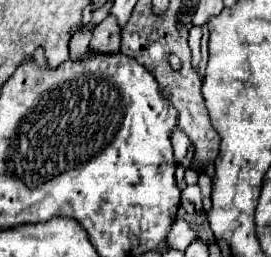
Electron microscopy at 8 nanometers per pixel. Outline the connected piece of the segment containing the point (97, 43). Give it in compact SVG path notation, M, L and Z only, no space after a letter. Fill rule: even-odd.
M107 16L93 32L91 50L95 52L119 52L121 44L121 28L113 16Z

